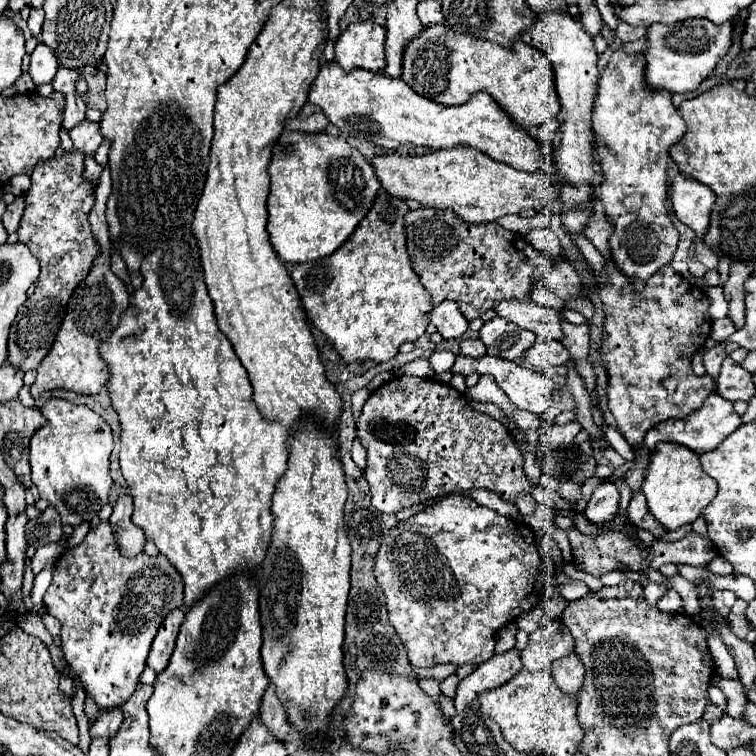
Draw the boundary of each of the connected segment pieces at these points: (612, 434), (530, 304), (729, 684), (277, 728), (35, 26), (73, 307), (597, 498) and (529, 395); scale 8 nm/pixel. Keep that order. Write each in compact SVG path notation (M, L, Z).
M603 425L601 427L603 429L603 435L609 439L609 443L617 449L617 451L621 451L621 455L625 457L625 461L631 461L633 457L635 457L635 453L631 451L631 447L629 447L629 443L623 439L623 435L615 429L615 427L609 427L609 425Z
M497 301L495 313L511 323L517 323L523 329L533 331L537 337L545 339L561 339L561 327L559 327L559 313L555 309L543 307L535 301Z
M739 677L725 679L725 681L719 683L719 687L721 687L723 695L727 697L727 713L731 717L735 717L735 719L745 721L745 715L743 713L745 713L745 707L749 703L749 699L747 699L747 689L741 683L741 679Z
M267 687L263 701L261 701L261 709L259 709L259 723L265 725L271 735L279 741L283 741L287 737L287 733L291 731L291 725L287 723L285 715L283 715L283 707L279 707L279 699L275 699L275 687Z
M31 9L31 17L29 17L27 25L29 25L31 33L39 37L41 35L41 25L43 25L43 11L41 9Z
M105 167L99 177L99 183L95 185L95 205L89 213L93 239L101 247L101 251L95 257L89 275L79 283L79 287L69 297L67 315L61 323L57 339L51 351L47 353L47 357L37 367L37 379L31 385L33 399L39 399L45 391L55 391L55 389L73 391L79 395L97 395L109 381L109 365L99 355L99 347L111 337L111 333L121 321L121 313L125 313L125 307L129 307L129 293L123 281L111 271L111 241L107 233L109 227L105 221L105 203L109 193L111 193L111 177L109 177L109 167Z
M603 483L591 495L589 503L585 505L583 515L593 523L603 525L603 523L607 523L607 521L611 521L615 517L617 505L619 505L617 485L615 483Z
M457 355L451 371L454 374L461 374L464 377L470 373L493 375L495 381L497 381L497 385L505 391L505 395L509 397L509 401L513 405L517 405L519 409L531 411L535 415L541 415L543 411L547 411L549 405L551 405L551 399L553 399L553 383L545 375L535 373L535 371L529 371L529 369L525 369L525 367L513 363L513 361L501 359L501 357L489 357L489 355L485 355L481 359L473 359L464 355Z

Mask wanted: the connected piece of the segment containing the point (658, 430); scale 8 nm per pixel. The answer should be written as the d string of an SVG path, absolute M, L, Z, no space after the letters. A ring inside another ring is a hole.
M711 393L703 405L699 407L699 411L693 411L691 415L683 417L683 419L669 419L669 421L663 421L659 425L655 425L647 437L645 437L645 445L649 447L649 451L655 451L655 445L661 443L661 441L673 441L673 443L679 443L679 445L685 445L689 449L693 449L695 453L707 453L711 449L715 449L727 435L731 435L737 427L741 425L741 417L735 413L733 409L733 403L723 399L721 395L717 393Z

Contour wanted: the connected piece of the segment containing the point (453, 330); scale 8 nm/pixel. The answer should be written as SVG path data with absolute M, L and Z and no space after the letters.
M443 301L439 305L433 305L429 313L429 323L437 327L443 339L459 339L467 331L467 321L455 301Z

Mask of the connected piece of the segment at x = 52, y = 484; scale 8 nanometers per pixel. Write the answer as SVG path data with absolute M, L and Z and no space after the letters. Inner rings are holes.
M49 399L43 407L41 413L45 415L47 423L31 437L29 445L29 459L31 459L31 471L33 471L33 483L39 489L41 499L47 499L49 503L53 501L57 505L57 511L61 515L63 525L77 527L91 517L95 517L101 509L101 503L107 503L109 489L113 485L113 479L109 475L109 455L113 451L113 433L109 423L91 411L85 405L73 405L65 399Z

